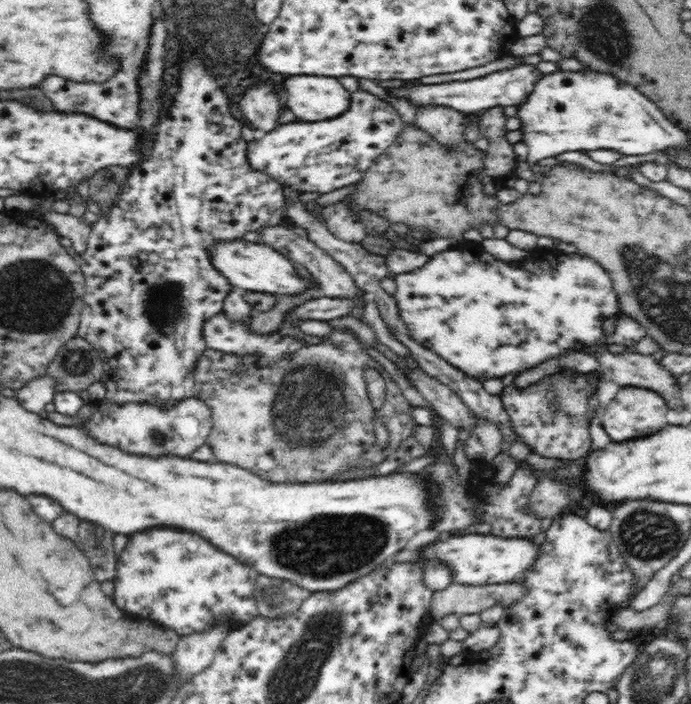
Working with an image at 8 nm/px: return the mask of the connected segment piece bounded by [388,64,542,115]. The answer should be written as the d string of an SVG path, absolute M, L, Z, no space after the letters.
M522 64L513 69L506 69L483 77L466 80L466 81L450 81L446 83L420 85L418 82L411 82L410 85L403 83L390 84L392 92L390 95L398 96L398 99L408 99L419 107L424 105L448 106L463 114L480 113L487 111L495 106L517 106L526 102L528 96L534 90L534 84L542 78L542 72L532 64Z

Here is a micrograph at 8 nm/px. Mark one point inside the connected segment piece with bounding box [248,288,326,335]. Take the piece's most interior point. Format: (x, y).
(262, 323)

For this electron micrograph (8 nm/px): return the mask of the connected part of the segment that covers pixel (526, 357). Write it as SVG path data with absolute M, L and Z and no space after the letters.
M462 246L436 253L428 259L428 262L424 266L412 272L397 274L394 278L396 291L393 297L396 299L396 305L398 305L398 313L400 313L400 317L404 319L404 323L408 327L408 335L412 339L416 339L416 341L422 343L424 347L439 354L440 357L458 368L458 370L465 372L468 376L479 380L481 383L484 380L488 380L488 378L502 378L506 374L516 374L516 372L524 372L524 370L528 370L529 368L536 368L538 364L546 362L547 359L556 358L556 356L566 354L570 350L572 352L584 352L586 348L592 348L594 344L622 344L622 346L626 347L636 346L646 336L647 332L636 319L624 314L624 311L620 310L620 303L618 303L618 298L616 298L616 293L614 292L614 288L612 288L612 280L606 274L606 270L598 262L594 262L592 258L586 258L582 254L576 256L576 254L569 254L568 252L532 252L520 264L516 265L497 259L483 248L469 249Z

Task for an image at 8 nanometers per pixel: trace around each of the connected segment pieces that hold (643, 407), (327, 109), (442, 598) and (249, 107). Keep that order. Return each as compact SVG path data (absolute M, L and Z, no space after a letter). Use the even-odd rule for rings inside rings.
M622 388L616 398L604 406L604 430L610 434L610 438L614 442L624 442L630 438L642 438L642 436L650 436L658 430L662 430L666 426L666 402L652 390L644 390L644 388Z
M292 76L284 86L288 92L288 110L306 122L338 118L352 102L350 92L336 78Z
M520 580L482 586L453 582L448 588L434 592L429 614L440 621L446 614L479 614L498 602L506 609L524 596L526 587Z
M270 84L250 86L242 94L238 106L254 129L259 129L265 134L278 126L280 100Z

